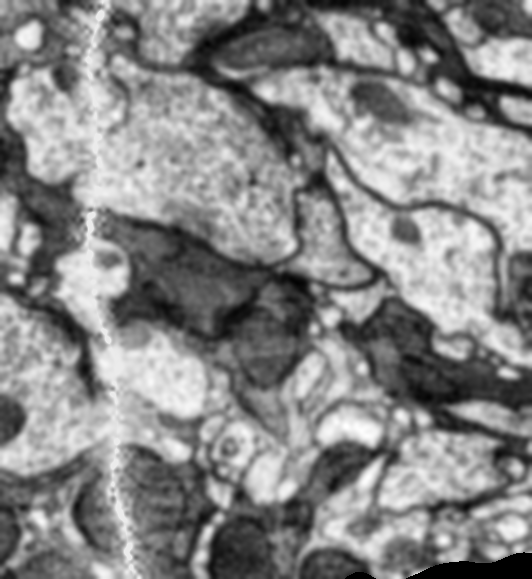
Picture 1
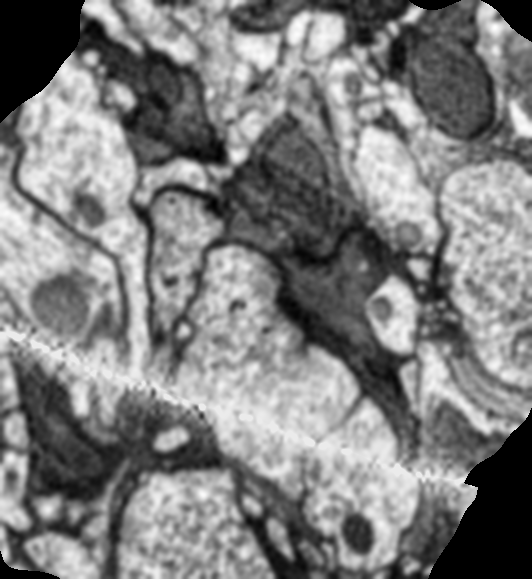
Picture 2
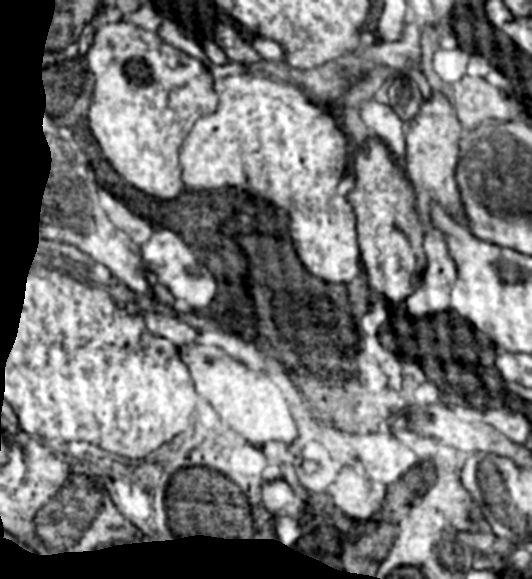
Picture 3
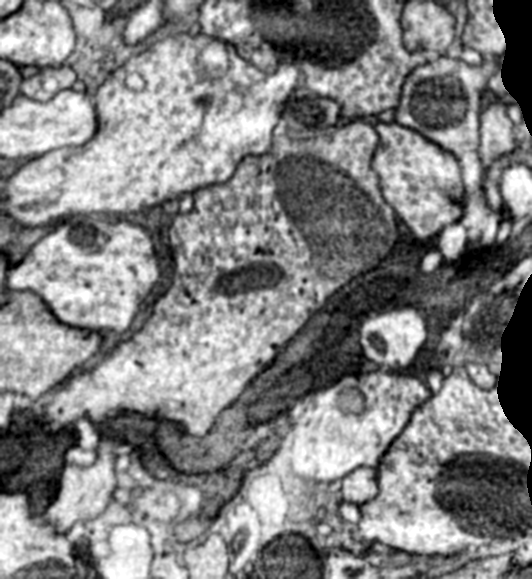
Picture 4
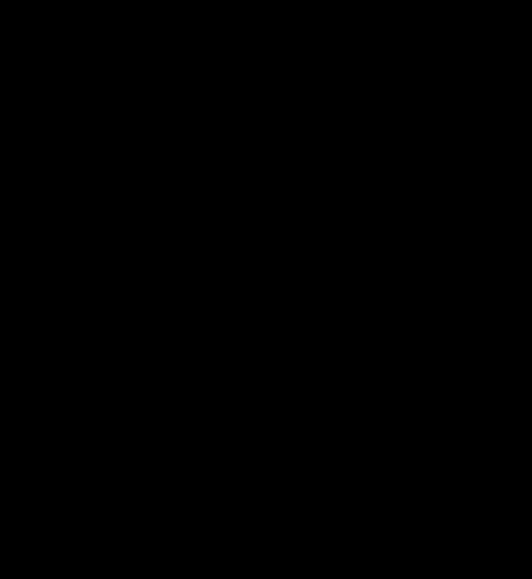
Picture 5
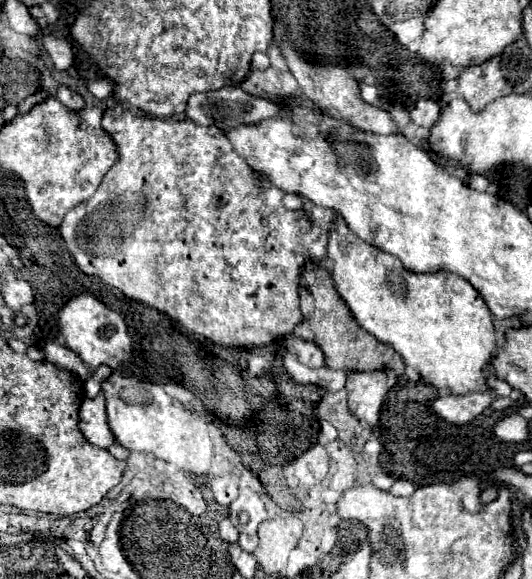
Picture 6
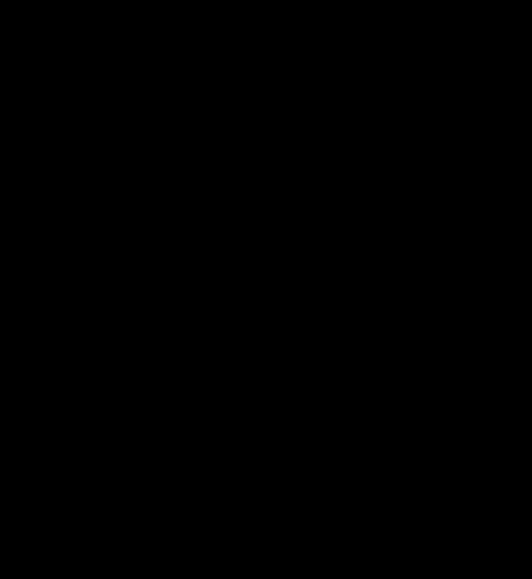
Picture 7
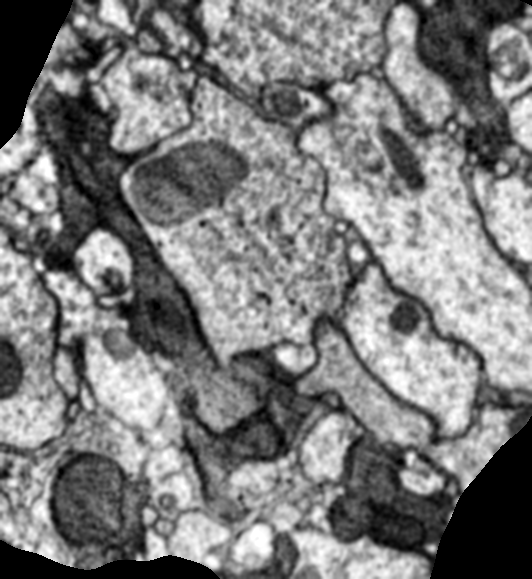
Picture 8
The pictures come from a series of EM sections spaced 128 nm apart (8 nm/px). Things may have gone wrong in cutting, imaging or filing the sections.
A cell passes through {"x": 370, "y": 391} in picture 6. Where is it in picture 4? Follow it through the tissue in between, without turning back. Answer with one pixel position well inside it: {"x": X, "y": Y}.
{"x": 83, "y": 493}

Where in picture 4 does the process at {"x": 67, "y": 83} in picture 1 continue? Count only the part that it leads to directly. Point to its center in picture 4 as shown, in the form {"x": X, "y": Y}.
{"x": 418, "y": 173}

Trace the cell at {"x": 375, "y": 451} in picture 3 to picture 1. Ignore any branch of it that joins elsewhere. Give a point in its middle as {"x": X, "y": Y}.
{"x": 347, "y": 424}

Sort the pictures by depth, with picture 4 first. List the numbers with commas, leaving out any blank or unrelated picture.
4, 8, 6, 1, 2, 3

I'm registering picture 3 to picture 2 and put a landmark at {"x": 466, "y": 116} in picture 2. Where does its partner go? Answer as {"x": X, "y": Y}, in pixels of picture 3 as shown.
{"x": 189, "y": 490}

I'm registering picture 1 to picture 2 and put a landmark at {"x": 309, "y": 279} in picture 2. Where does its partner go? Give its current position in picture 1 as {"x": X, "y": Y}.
{"x": 208, "y": 256}

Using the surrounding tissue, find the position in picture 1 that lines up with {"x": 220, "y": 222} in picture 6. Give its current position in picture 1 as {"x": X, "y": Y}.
{"x": 228, "y": 171}

